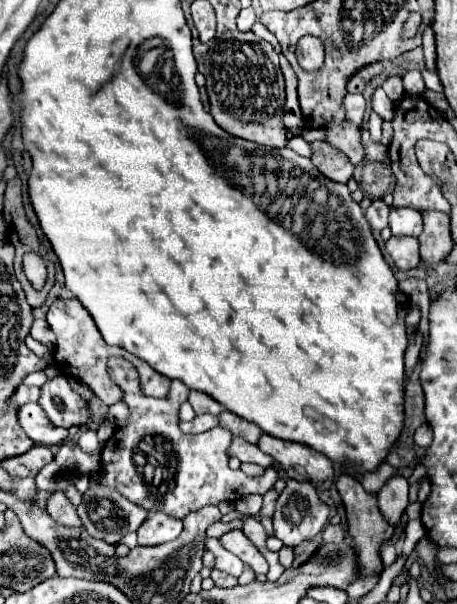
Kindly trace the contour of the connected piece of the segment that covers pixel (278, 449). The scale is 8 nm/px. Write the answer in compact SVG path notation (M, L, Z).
M262 434L258 448L264 454L270 454L282 468L296 470L296 472L288 472L290 478L308 480L308 482L324 482L324 480L332 480L334 476L332 462L324 454L310 450L310 446L284 442L282 438L272 438L270 434Z

